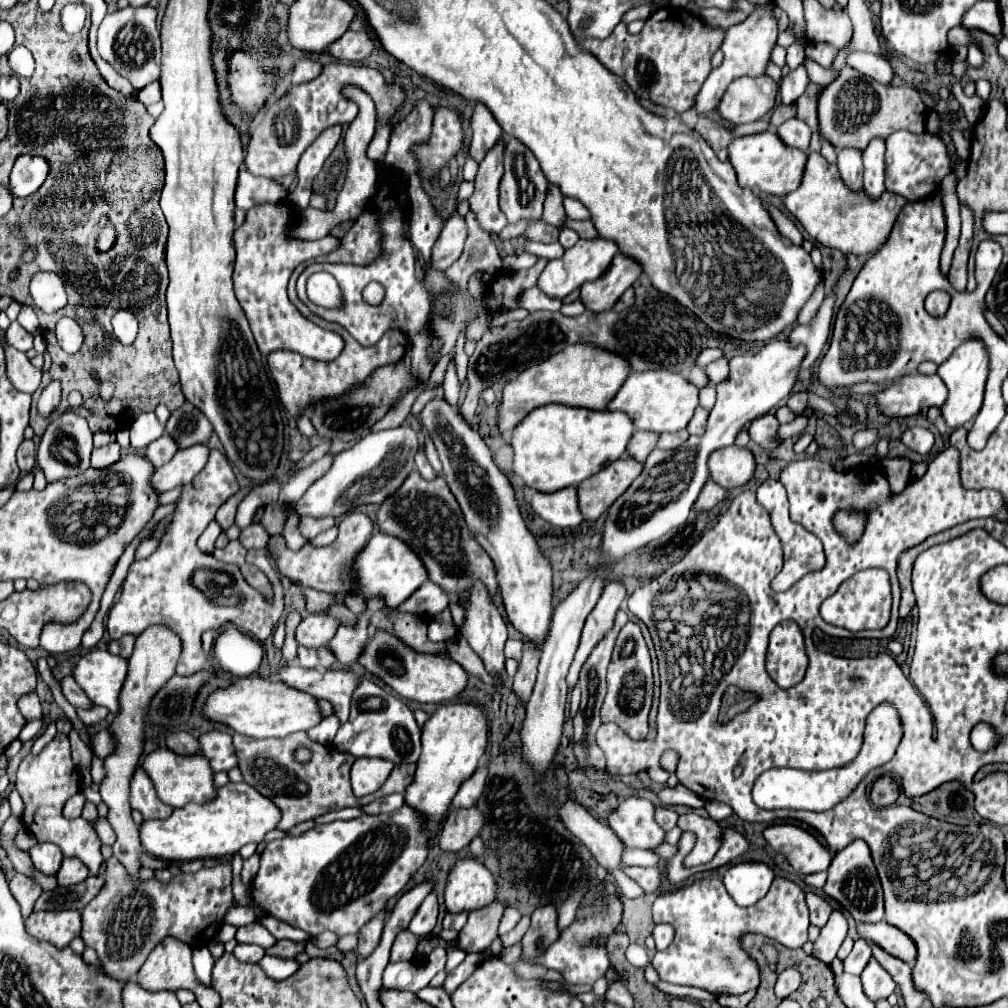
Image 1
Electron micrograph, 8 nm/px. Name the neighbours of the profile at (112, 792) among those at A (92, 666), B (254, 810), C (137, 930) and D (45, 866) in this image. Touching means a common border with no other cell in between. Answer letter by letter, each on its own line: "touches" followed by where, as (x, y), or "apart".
A: touches (122, 687)
B: touches (140, 840)
C: touches (124, 866)
D: apart

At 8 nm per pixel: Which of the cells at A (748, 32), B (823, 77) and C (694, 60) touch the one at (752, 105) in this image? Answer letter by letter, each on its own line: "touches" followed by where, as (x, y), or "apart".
A: touches (734, 80)
B: apart
C: apart

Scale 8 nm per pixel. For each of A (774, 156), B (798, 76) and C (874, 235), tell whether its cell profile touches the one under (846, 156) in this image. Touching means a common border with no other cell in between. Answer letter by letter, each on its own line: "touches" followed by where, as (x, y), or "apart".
A: apart
B: apart
C: touches (843, 182)

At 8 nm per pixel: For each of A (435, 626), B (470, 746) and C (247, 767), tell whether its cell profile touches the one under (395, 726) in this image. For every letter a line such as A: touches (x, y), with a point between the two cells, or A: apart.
A: apart
B: touches (421, 745)
C: touches (343, 751)

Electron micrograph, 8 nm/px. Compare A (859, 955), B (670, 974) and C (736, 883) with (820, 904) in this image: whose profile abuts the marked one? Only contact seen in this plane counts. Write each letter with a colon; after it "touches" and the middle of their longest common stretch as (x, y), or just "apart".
A: apart
B: touches (807, 908)
C: apart

